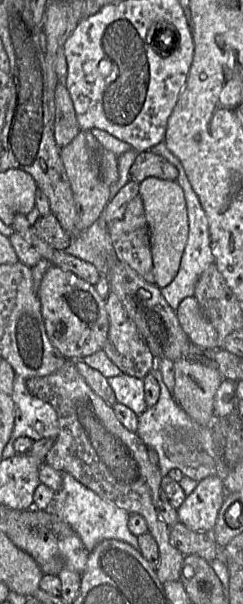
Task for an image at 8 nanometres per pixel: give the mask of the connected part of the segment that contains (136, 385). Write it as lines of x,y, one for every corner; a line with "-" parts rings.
122,373
120,376
110,377
107,380
118,403
132,409
137,415
148,408
145,402
143,379

